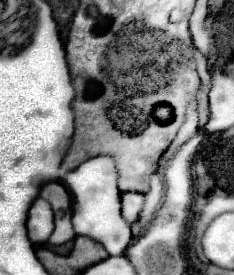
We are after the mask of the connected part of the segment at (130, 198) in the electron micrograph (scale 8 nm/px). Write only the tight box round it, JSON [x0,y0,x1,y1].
[122,193,144,223]

